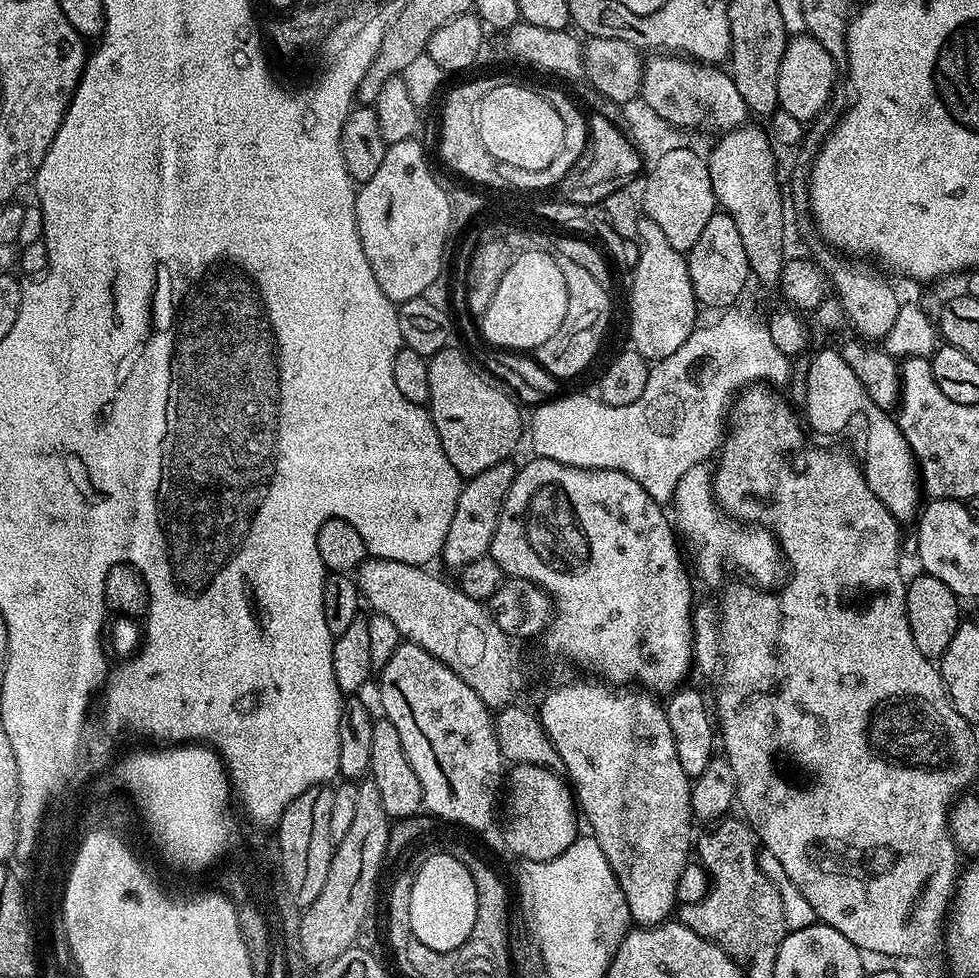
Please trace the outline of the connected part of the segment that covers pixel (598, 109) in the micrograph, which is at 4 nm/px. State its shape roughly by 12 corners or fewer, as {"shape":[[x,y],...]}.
{"shape":[[586,86],[581,96],[651,166],[672,149],[707,159],[717,139],[666,122],[645,100],[624,105]]}

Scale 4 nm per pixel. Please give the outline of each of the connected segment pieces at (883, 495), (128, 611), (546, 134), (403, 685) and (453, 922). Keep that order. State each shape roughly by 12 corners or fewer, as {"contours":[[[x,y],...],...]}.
{"contours":[[[863,419],[862,469],[897,522],[915,521],[920,470],[895,419]],[[118,558],[102,574],[98,642],[104,681],[147,650],[154,590]],[[517,82],[483,98],[480,140],[497,162],[547,168],[564,145],[547,95]],[[402,642],[379,669],[383,715],[423,807],[486,827],[506,761],[493,713]],[[449,853],[423,862],[408,892],[411,935],[435,952],[466,942],[474,879]]]}

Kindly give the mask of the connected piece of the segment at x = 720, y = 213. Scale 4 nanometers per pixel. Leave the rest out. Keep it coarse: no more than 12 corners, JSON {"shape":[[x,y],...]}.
{"shape":[[718,210],[686,253],[697,301],[725,310],[750,281],[734,218]]}

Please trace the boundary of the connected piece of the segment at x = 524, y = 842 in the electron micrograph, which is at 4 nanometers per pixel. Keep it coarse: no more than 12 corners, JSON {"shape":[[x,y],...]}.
{"shape":[[540,764],[509,771],[504,842],[550,861],[578,839],[565,779]]}

